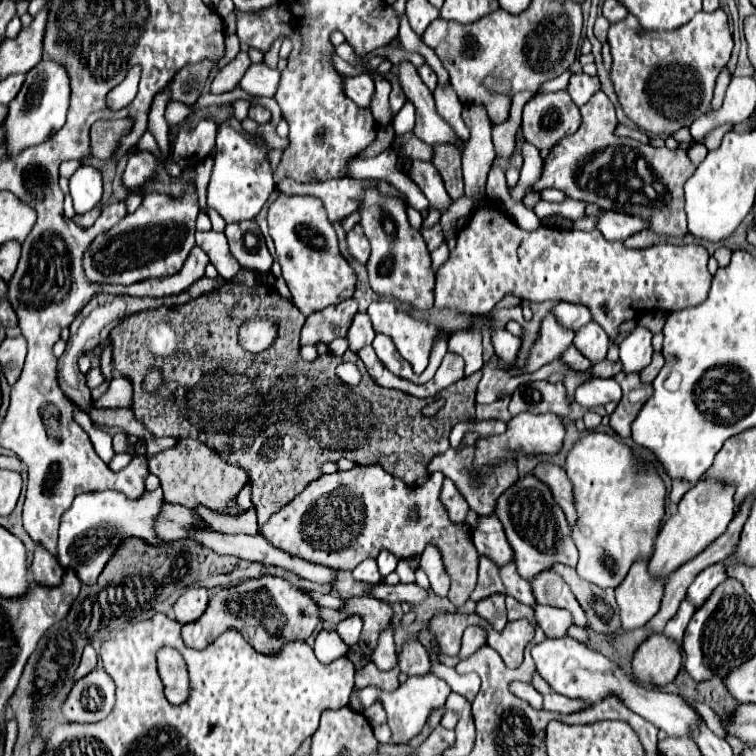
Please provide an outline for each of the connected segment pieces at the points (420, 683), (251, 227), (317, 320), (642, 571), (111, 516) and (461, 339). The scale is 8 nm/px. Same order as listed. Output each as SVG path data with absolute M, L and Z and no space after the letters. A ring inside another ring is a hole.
M433 672L423 674L423 676L409 676L407 682L403 682L393 692L383 692L381 688L373 688L373 686L359 690L359 698L365 708L369 708L375 702L383 704L383 708L387 712L387 724L393 734L393 738L391 738L393 744L407 744L413 736L417 736L417 732L421 732L421 728L425 726L429 714L435 708L441 708L449 694L451 694L449 684L445 680L441 680L439 676L435 676Z
M255 220L227 224L223 232L229 240L229 250L245 270L267 274L271 270L273 258L265 246L265 238ZM247 236L253 236L253 242L247 242Z
M349 298L337 306L329 306L321 312L315 312L305 320L301 330L301 344L329 344L335 338L347 336L353 316L357 314L357 300Z
M635 560L627 578L615 590L625 632L645 626L659 612L663 588L665 580L649 574L647 560Z
M157 488L153 492L143 492L139 498L131 500L121 492L115 490L105 490L105 492L87 492L87 494L79 494L71 508L61 516L61 528L59 528L59 552L57 552L57 560L59 564L67 570L75 570L77 578L81 580L81 584L95 584L99 574L103 572L103 568L107 566L107 562L111 560L111 556L115 554L115 546L105 546L103 550L95 552L87 562L77 562L77 554L75 554L75 546L77 546L77 538L83 538L89 530L99 530L99 532L111 532L117 540L117 544L121 544L125 538L139 538L149 546L163 546L165 540L159 538L159 534L155 532L155 520L161 514L161 508L165 504L163 498L163 490Z
M475 326L473 330L463 330L463 332L453 332L449 338L449 352L457 354L465 360L465 376L475 374L483 366L483 356L481 356L481 332Z

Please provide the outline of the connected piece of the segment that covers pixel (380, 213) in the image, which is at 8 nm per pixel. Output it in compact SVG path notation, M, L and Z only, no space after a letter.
M375 188L365 192L365 200L359 208L361 226L371 242L371 258L367 262L369 284L379 296L393 296L399 302L411 304L415 308L433 306L433 286L435 272L431 268L431 256L421 240L421 232L411 228L405 214L403 200L393 200L381 196Z

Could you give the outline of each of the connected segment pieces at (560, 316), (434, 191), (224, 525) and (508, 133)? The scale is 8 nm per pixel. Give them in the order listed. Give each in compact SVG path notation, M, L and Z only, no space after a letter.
M559 302L553 306L551 314L555 316L555 320L565 328L565 330L571 330L571 332L577 332L581 326L585 326L591 316L589 316L589 310L585 306L577 306L577 304L565 304L565 302Z
M413 160L407 176L421 188L421 192L431 202L431 208L443 208L447 210L451 204L451 198L443 186L443 178L437 172L437 168L431 162Z
M199 506L197 512L217 530L217 532L225 532L225 534L255 534L257 532L257 514L251 510L239 514L239 516L229 516L225 520L225 516L217 516L211 510L207 510L205 506Z
M519 92L513 96L513 106L511 106L511 114L509 120L503 124L495 124L493 126L493 144L497 154L501 156L511 156L511 152L515 150L515 134L517 134L517 126L521 124L521 110L525 106L525 102L531 98L531 92Z

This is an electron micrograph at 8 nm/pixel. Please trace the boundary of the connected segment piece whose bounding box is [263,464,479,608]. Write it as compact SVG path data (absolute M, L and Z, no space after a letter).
M355 466L349 472L335 472L335 474L323 474L321 480L315 480L297 496L289 506L281 508L269 524L263 528L263 536L283 552L289 552L291 556L301 556L303 560L315 562L329 566L333 570L353 570L357 564L361 564L367 558L377 558L381 550L393 552L399 560L405 560L409 556L423 554L425 546L431 544L441 552L443 566L451 578L451 588L449 588L449 600L453 606L463 606L473 592L477 584L477 562L479 554L473 548L471 536L465 536L465 526L463 524L449 524L449 518L445 516L445 508L441 508L439 502L439 488L443 484L445 476L441 472L431 474L424 484L408 486L405 482L393 478L387 474L381 466Z

